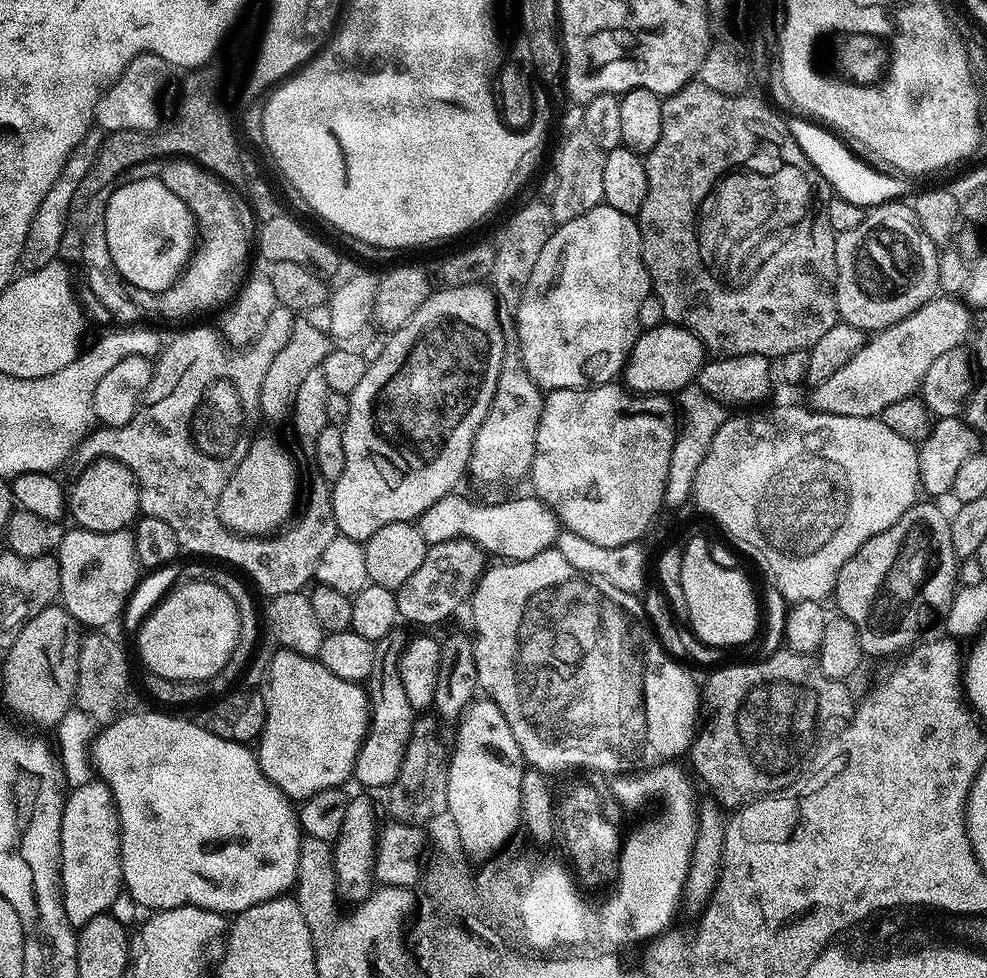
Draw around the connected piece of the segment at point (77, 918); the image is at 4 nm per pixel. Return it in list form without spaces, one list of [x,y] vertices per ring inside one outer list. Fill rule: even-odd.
[[[93,778],[67,793],[62,810],[62,834],[60,835],[60,897],[64,899],[66,918],[73,928],[80,929],[90,918],[103,916],[109,911],[114,898],[122,891],[124,875],[120,857],[120,812],[114,802],[114,794],[104,781]]]

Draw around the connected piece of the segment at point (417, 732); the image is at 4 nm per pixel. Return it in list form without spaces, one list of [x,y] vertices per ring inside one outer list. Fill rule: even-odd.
[[[422,714],[412,727],[411,740],[407,744],[406,757],[398,777],[385,791],[386,808],[391,821],[416,826],[433,821],[448,805],[448,761],[450,744],[442,739],[439,719],[432,714]],[[441,812],[441,814],[439,814]]]

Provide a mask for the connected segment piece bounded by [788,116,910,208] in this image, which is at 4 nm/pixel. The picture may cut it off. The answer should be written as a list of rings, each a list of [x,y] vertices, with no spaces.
[[[797,116],[788,120],[788,129],[794,135],[794,140],[798,146],[802,147],[802,152],[806,154],[811,164],[825,181],[829,189],[837,196],[845,198],[854,205],[862,205],[865,208],[873,208],[880,204],[897,201],[904,198],[909,190],[910,184],[902,176],[891,174],[888,176],[872,168],[864,161],[860,160],[844,143],[839,135],[830,131],[827,127],[812,121],[811,119]]]

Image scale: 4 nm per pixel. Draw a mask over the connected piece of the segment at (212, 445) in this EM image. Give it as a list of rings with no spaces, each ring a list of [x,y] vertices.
[[[276,307],[263,335],[249,350],[237,351],[237,356],[224,353],[225,345],[212,328],[178,333],[163,345],[155,361],[150,392],[156,397],[152,404],[145,403],[139,408],[126,426],[100,426],[89,432],[74,453],[75,463],[80,466],[105,458],[122,462],[132,471],[140,488],[143,515],[162,518],[166,526],[172,527],[185,553],[193,552],[193,557],[211,558],[225,565],[233,564],[228,565],[233,569],[241,568],[236,570],[253,585],[256,583],[268,598],[307,589],[313,583],[318,558],[322,558],[326,546],[338,534],[332,484],[319,474],[313,475],[312,493],[304,513],[303,508],[299,513],[300,521],[298,516],[295,523],[271,538],[235,535],[225,528],[218,514],[218,498],[257,431],[262,378],[270,362],[286,346],[293,319],[288,308]]]

